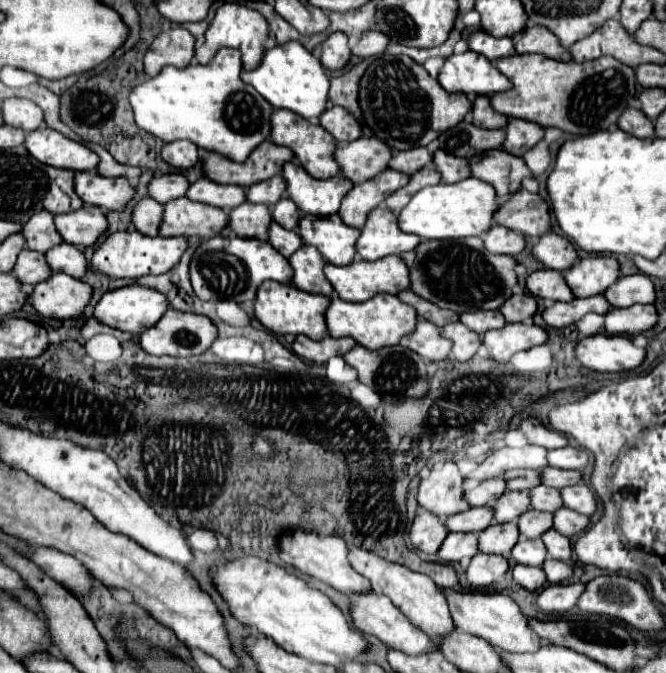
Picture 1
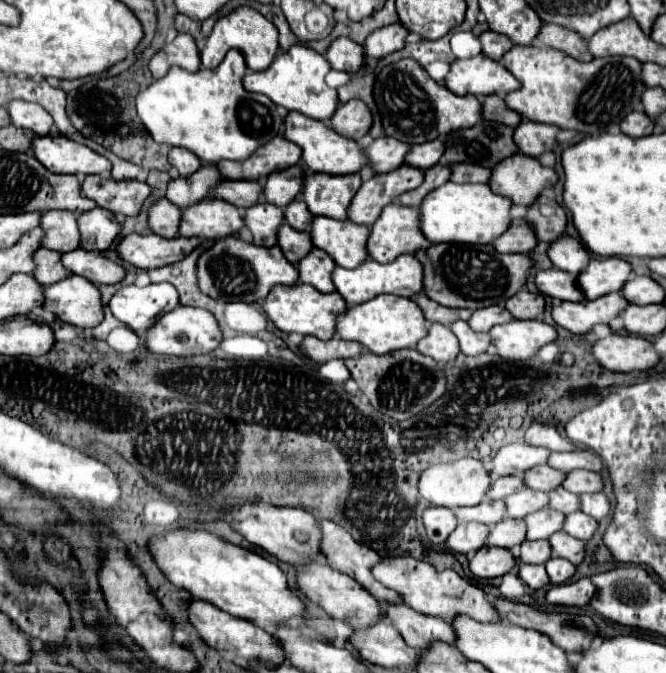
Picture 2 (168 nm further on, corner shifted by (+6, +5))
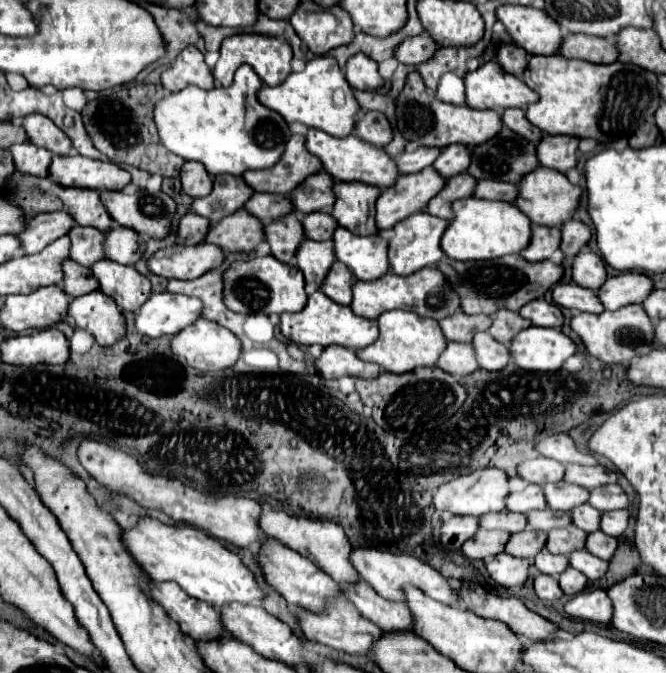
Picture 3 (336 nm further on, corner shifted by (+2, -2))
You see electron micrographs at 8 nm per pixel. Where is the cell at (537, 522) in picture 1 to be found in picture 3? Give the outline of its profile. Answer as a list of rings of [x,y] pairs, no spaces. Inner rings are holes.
[[[572,524],[566,528],[554,528],[548,532],[546,550],[552,554],[568,556],[570,550],[582,550],[584,548],[584,538],[586,538],[586,532],[572,526]]]

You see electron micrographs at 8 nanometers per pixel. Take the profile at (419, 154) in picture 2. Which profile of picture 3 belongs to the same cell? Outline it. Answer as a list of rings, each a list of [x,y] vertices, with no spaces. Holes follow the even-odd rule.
[[[464,144],[446,146],[432,166],[444,178],[450,178],[452,174],[460,174],[464,172],[464,166],[468,166],[468,148]]]

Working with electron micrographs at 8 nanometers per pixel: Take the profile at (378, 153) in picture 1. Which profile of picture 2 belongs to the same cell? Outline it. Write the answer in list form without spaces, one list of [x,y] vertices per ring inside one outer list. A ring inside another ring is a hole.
[[[382,137],[382,139],[376,139],[366,149],[366,155],[376,173],[388,173],[404,165],[404,155],[408,155],[410,149],[412,145],[400,143],[398,139],[392,139],[392,137]]]

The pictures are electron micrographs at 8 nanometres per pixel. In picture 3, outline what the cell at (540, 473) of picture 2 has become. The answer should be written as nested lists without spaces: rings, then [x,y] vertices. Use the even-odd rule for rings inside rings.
[[[564,480],[546,484],[546,486],[542,486],[542,490],[546,496],[548,508],[552,508],[552,510],[568,512],[568,510],[572,510],[572,506],[580,506],[580,504],[588,502],[588,490],[586,488],[564,482]]]

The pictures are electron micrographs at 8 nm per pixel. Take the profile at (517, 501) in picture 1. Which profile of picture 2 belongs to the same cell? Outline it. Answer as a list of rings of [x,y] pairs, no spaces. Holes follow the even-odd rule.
[[[524,487],[522,491],[518,491],[506,499],[506,507],[508,507],[508,517],[524,519],[532,511],[540,511],[540,509],[548,507],[548,495]]]

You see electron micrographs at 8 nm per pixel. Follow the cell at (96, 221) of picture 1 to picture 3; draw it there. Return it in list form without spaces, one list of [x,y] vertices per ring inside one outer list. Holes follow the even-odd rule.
[[[116,222],[104,232],[104,256],[118,264],[132,264],[138,260],[138,234]]]

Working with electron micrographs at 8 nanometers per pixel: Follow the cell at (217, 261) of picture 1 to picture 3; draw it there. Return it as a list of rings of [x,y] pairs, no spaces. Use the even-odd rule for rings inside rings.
[[[254,256],[248,260],[236,260],[222,276],[224,282],[224,304],[240,314],[282,314],[300,312],[306,302],[304,276],[296,266],[284,264],[274,256]]]

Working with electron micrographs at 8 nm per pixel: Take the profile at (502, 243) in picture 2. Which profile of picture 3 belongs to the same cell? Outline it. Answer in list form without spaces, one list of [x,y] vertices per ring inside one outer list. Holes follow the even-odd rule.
[[[532,224],[530,244],[520,252],[528,262],[540,262],[552,256],[552,252],[560,246],[560,230],[556,226],[536,226]]]

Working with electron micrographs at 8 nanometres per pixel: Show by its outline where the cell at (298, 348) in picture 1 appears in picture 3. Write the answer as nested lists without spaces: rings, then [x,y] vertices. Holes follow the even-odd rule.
[[[326,346],[320,358],[316,360],[316,370],[320,372],[322,378],[340,378],[344,374],[356,378],[376,378],[380,366],[356,358],[354,350],[350,348]]]

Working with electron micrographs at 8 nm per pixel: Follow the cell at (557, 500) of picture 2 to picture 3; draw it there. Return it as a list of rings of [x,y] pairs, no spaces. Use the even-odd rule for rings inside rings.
[[[588,504],[572,508],[570,518],[572,518],[572,524],[582,528],[584,532],[592,532],[592,530],[600,528],[600,512]]]

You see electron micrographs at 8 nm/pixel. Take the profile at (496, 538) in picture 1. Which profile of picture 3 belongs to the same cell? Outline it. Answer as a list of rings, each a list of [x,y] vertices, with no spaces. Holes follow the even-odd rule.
[[[522,530],[510,536],[508,544],[506,544],[506,552],[510,556],[518,556],[518,558],[532,558],[536,556],[546,542],[546,534],[538,532],[538,530]]]

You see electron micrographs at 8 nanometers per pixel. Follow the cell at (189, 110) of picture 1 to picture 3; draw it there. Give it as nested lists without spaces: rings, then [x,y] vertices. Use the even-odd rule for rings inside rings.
[[[242,64],[228,88],[214,86],[212,90],[202,90],[186,86],[180,92],[164,96],[154,106],[154,122],[160,142],[184,160],[202,162],[212,176],[240,176],[244,170],[274,166],[284,154],[290,132],[286,120],[278,112],[258,102],[256,90],[260,86],[262,80],[254,70],[248,64]]]

